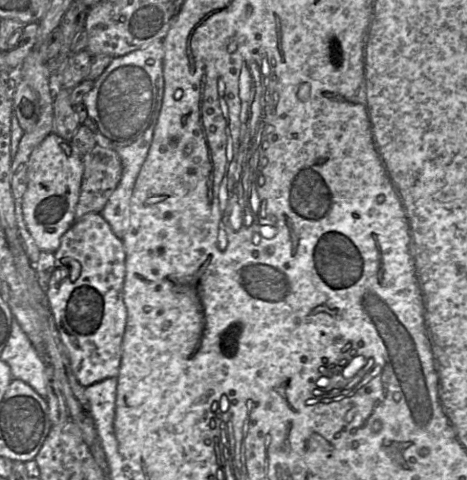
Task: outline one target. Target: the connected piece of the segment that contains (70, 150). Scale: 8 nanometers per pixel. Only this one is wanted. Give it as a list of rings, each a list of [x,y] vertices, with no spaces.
[[[56,133],[49,134],[33,151],[22,207],[27,229],[41,251],[56,252],[62,236],[74,223],[83,172],[83,157],[77,148]]]

